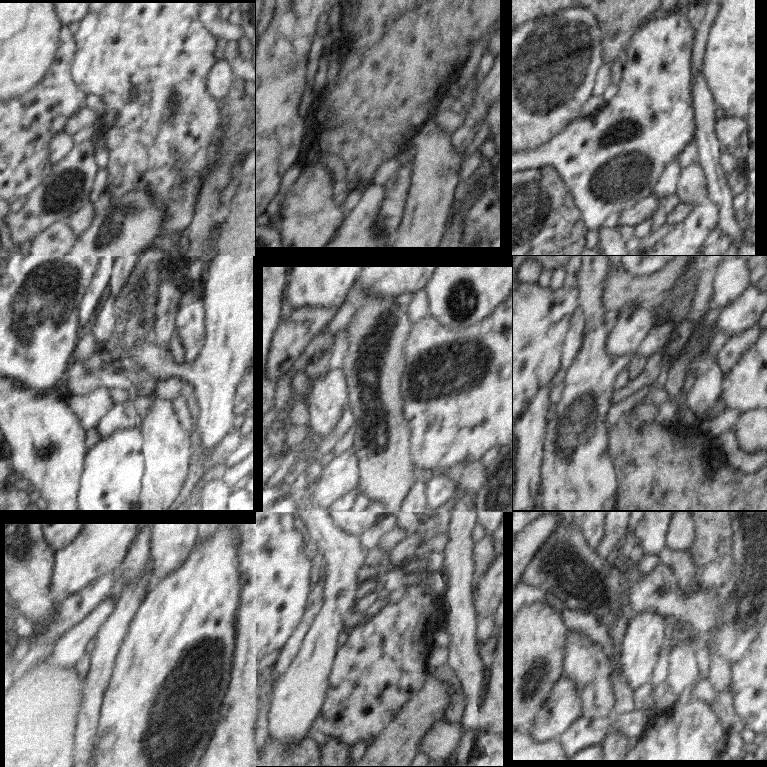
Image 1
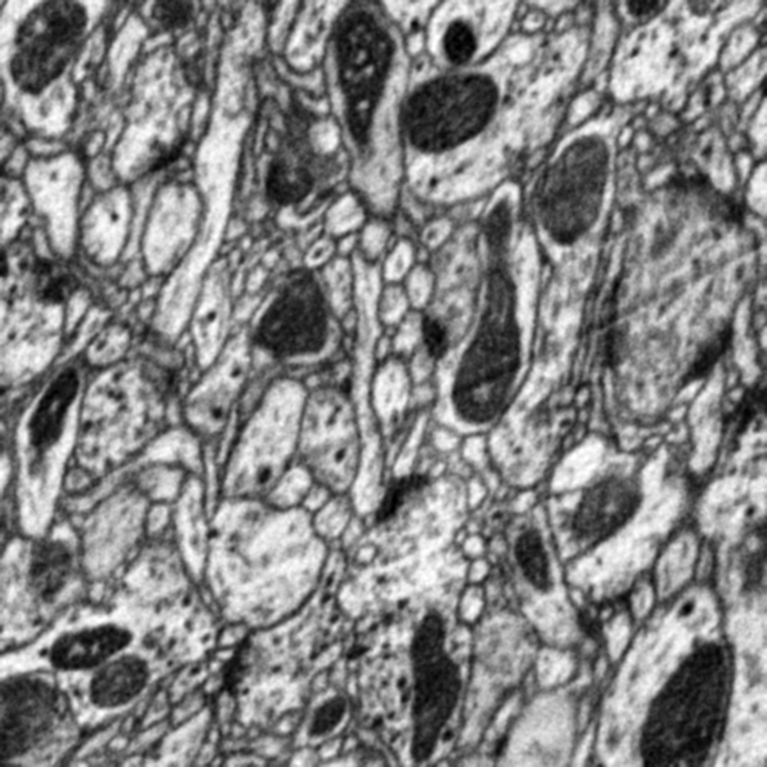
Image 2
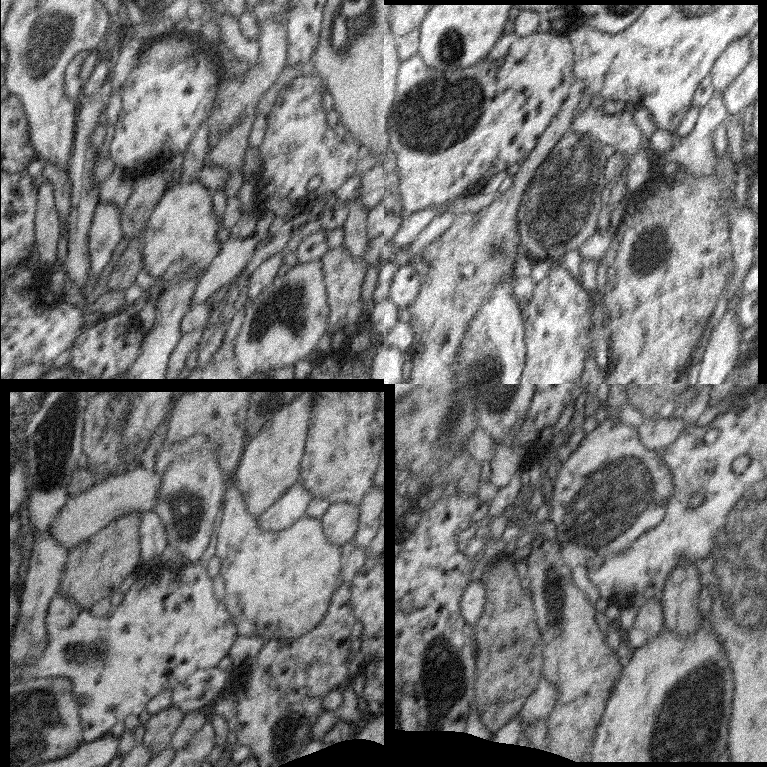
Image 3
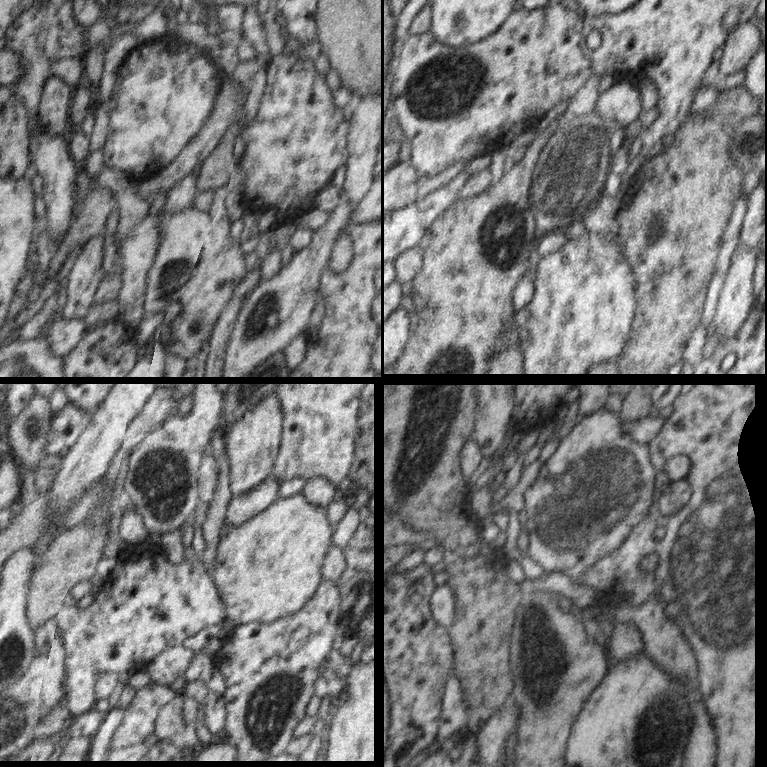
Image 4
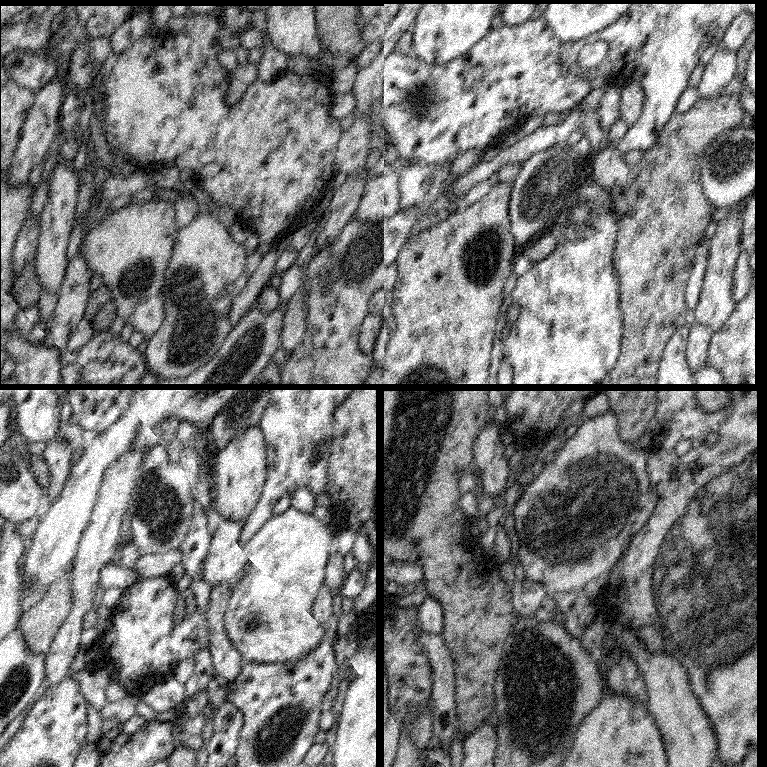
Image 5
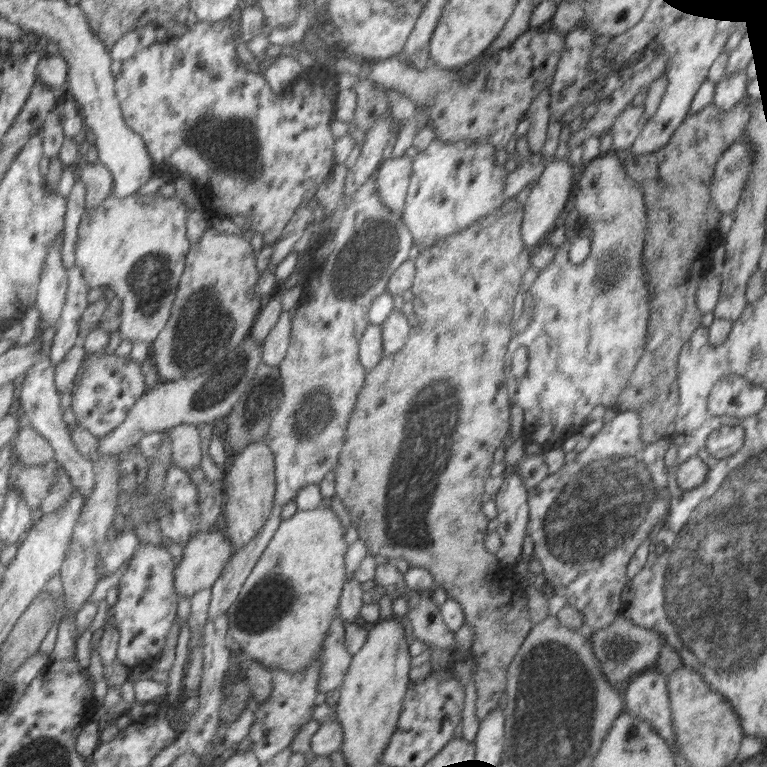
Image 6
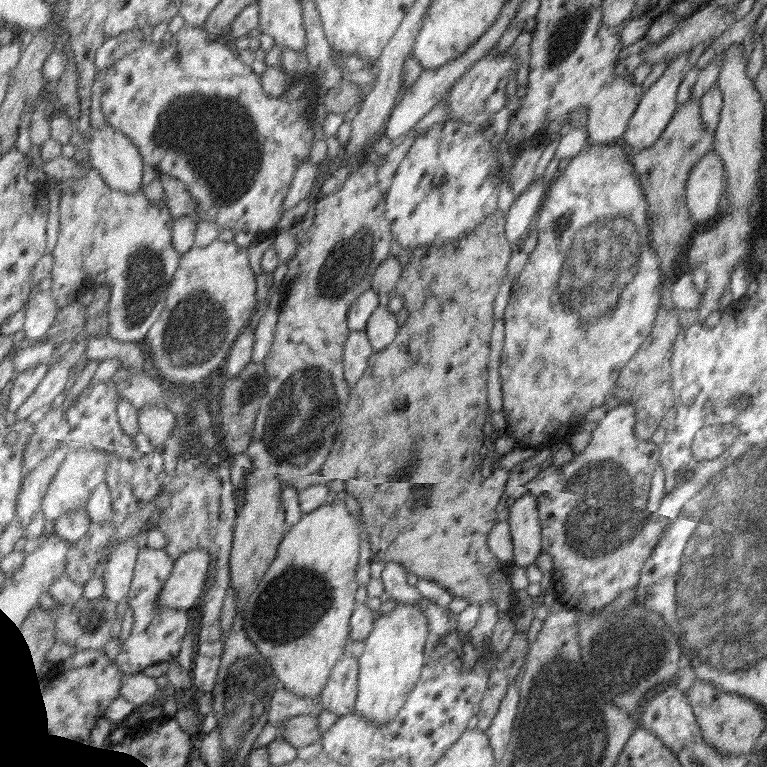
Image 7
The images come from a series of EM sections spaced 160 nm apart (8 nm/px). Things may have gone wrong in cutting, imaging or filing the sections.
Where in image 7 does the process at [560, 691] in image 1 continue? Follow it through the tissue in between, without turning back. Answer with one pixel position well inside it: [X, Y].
[184, 589]

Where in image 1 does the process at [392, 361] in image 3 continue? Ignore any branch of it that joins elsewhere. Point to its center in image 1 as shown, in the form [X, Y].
[645, 634]

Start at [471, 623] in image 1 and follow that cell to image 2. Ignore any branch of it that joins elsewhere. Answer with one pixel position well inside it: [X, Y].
[210, 325]

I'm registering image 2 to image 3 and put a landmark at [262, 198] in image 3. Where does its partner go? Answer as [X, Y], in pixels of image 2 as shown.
[261, 203]

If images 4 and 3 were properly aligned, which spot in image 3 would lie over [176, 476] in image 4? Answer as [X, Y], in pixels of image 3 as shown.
[192, 501]

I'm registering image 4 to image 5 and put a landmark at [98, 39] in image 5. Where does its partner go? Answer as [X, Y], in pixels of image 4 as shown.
[98, 43]

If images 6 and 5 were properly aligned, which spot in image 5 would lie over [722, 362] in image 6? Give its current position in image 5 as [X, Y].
[704, 359]

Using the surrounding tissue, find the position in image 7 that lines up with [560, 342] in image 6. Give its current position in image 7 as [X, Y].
[548, 340]

